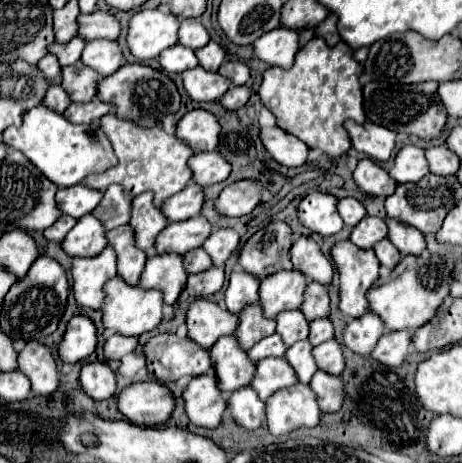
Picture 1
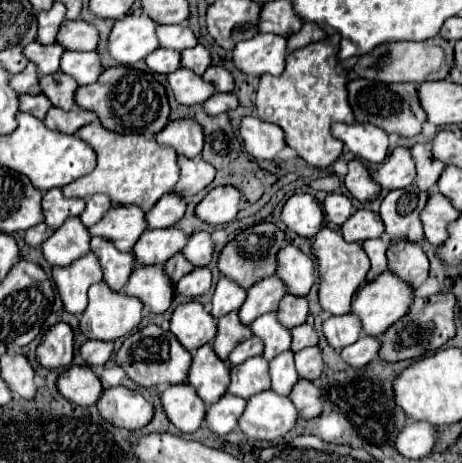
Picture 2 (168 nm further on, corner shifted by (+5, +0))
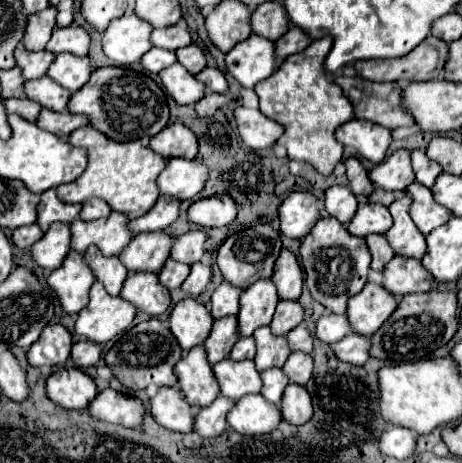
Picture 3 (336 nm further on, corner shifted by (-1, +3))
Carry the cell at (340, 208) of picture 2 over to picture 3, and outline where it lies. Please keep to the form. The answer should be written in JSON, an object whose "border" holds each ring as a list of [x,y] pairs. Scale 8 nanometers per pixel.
{"border":[[[334,185],[326,191],[326,211],[336,217],[342,225],[348,225],[356,213],[356,197],[344,185]]]}

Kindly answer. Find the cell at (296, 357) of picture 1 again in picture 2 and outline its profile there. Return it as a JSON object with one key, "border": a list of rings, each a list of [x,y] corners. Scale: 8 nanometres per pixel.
{"border":[[[286,350],[278,354],[274,360],[270,360],[270,378],[272,378],[272,390],[278,394],[290,394],[294,384],[300,380],[296,366],[294,366],[294,352]]]}

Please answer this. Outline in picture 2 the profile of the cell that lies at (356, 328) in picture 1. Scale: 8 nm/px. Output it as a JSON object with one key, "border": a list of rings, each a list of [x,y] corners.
{"border":[[[352,312],[344,316],[330,316],[324,322],[324,336],[334,350],[342,350],[362,336],[362,322],[356,314],[352,316]]]}

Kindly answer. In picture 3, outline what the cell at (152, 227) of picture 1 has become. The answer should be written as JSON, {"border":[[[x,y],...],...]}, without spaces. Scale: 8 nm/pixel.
{"border":[[[110,213],[110,217],[100,221],[90,221],[90,223],[74,219],[70,223],[70,233],[72,233],[70,247],[82,255],[90,245],[98,247],[104,257],[118,255],[132,239],[128,221],[130,219],[122,213]]]}

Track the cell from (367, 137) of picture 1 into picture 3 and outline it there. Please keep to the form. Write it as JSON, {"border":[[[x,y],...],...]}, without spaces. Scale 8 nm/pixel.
{"border":[[[350,119],[336,129],[336,139],[342,145],[354,147],[364,159],[380,163],[392,143],[392,135],[386,127],[368,119]]]}

